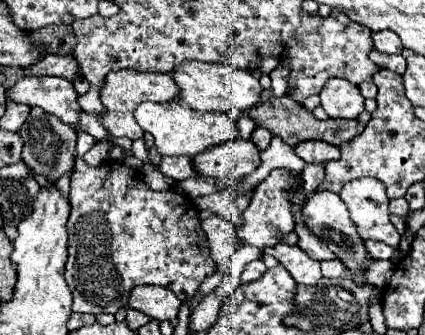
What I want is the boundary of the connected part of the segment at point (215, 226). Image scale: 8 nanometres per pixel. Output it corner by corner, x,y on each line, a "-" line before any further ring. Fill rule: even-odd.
212,215
210,219
202,221
202,229
208,237
212,259
216,259
218,265
226,265
236,251
236,231
220,215

